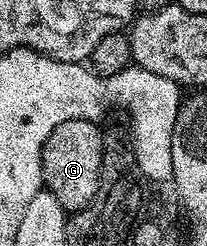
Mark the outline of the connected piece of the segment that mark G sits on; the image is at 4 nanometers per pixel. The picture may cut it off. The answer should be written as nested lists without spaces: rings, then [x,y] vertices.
[[[70,119],[53,133],[43,143],[43,182],[46,190],[61,201],[64,212],[76,213],[83,211],[93,201],[99,188],[101,177],[101,157],[105,140],[99,132],[100,124],[83,119]]]

